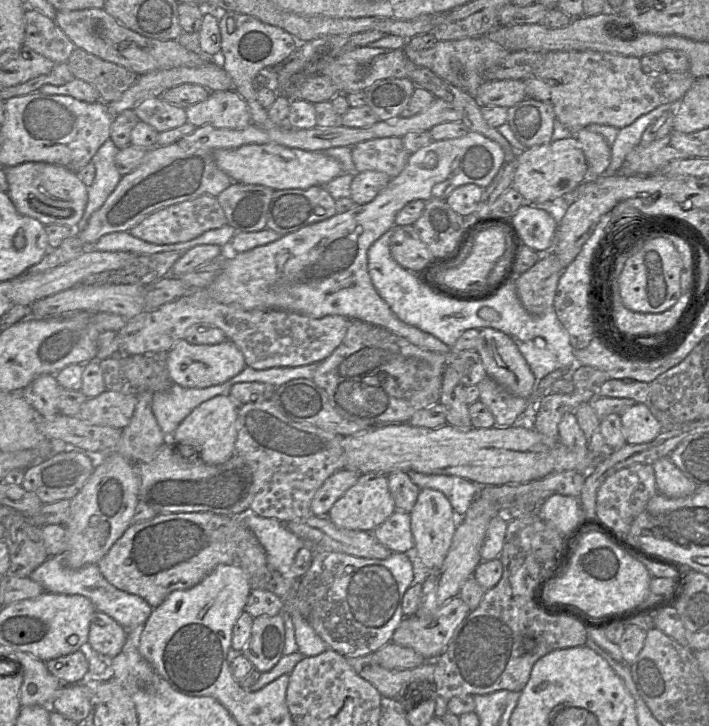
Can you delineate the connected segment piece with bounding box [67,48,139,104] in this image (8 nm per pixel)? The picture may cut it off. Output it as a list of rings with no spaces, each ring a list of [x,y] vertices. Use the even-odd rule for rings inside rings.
[[[76,48],[67,61],[73,75],[93,85],[100,100],[108,104],[118,100],[138,79],[139,75],[127,68],[102,60]]]

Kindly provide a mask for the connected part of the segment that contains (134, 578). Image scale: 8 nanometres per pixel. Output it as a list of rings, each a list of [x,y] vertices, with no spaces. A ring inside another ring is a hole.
[[[208,512],[158,514],[150,520],[130,524],[96,565],[110,584],[119,590],[141,597],[154,609],[171,592],[195,586],[218,565],[239,566],[236,545],[237,531],[240,527],[248,528],[240,518],[227,515]]]

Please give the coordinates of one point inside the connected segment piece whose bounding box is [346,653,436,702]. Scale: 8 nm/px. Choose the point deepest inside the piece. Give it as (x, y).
(393, 684)

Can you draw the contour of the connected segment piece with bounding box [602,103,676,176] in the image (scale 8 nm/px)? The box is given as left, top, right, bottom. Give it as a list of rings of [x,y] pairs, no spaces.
[[[676,103],[663,104],[640,116],[632,124],[619,129],[618,135],[611,146],[611,162],[602,176],[613,176],[618,173],[627,154],[640,143],[645,129],[663,113],[675,109]]]

